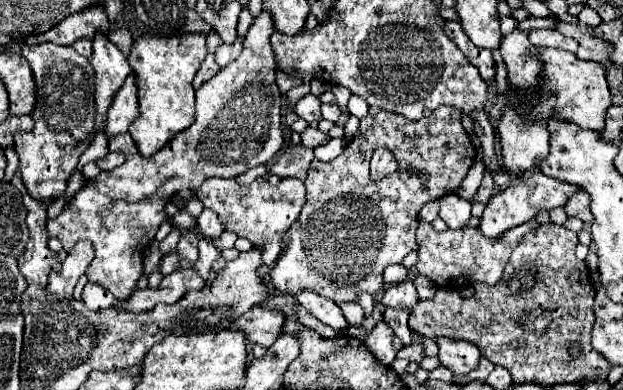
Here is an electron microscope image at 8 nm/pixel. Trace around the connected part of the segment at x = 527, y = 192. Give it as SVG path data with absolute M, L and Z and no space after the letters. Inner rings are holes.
M534 170L524 172L522 178L512 180L508 188L504 188L496 196L492 196L490 204L484 208L484 216L480 220L480 230L488 238L498 238L498 236L502 236L502 232L510 230L518 224L524 224L526 220L532 220L534 216L538 216L540 210L552 210L556 206L564 206L566 200L578 190L580 190L578 186L566 184L562 180L554 180L542 172L534 172Z

